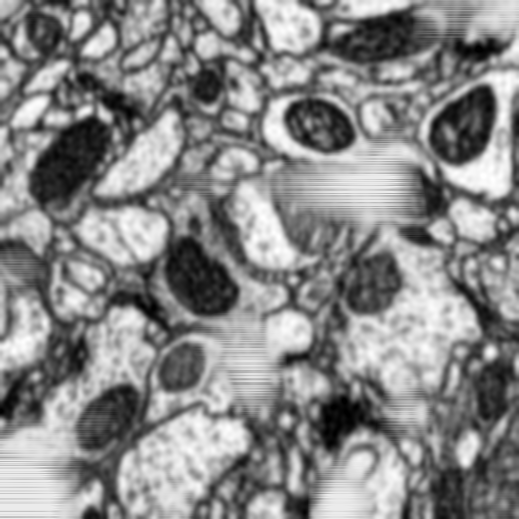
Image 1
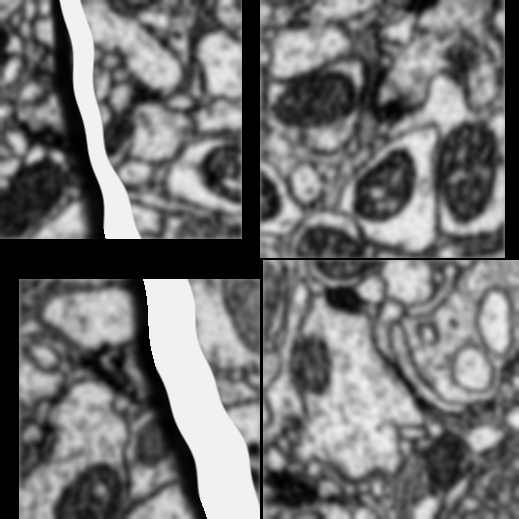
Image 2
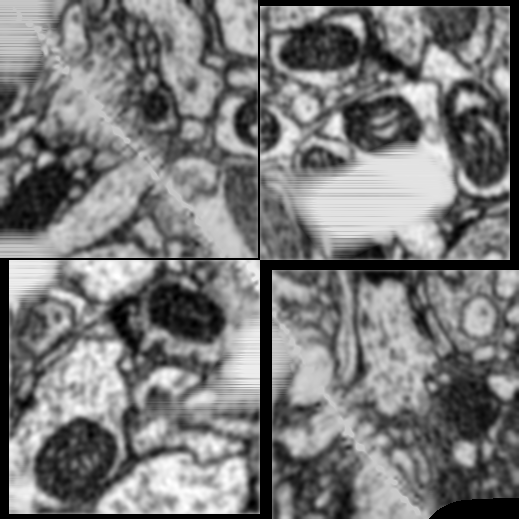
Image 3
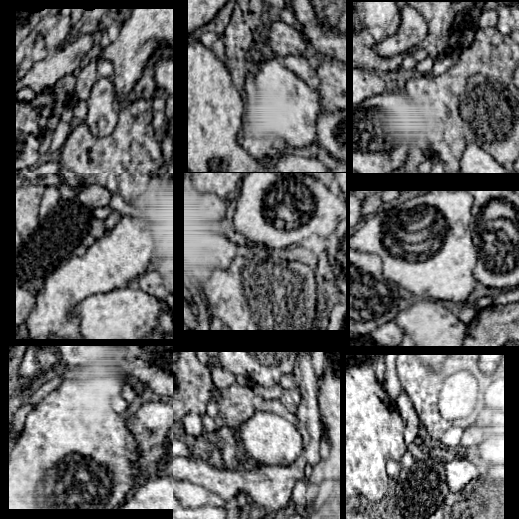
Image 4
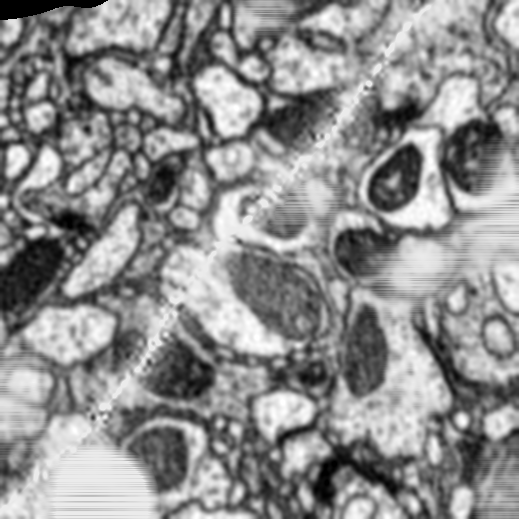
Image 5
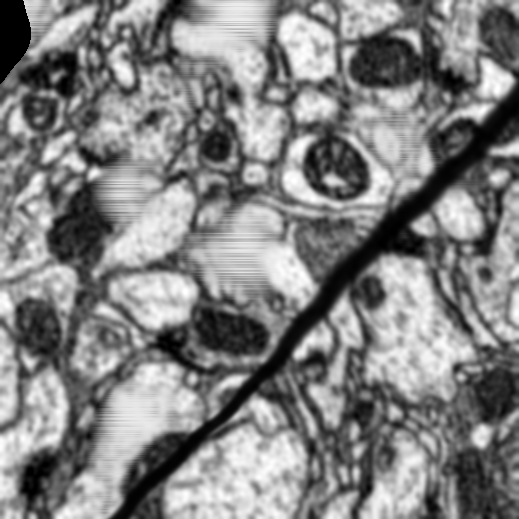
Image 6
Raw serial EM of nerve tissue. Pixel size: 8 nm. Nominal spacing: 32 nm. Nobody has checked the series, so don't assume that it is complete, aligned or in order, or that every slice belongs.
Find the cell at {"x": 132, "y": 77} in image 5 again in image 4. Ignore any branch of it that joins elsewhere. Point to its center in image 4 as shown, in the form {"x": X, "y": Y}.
{"x": 214, "y": 113}

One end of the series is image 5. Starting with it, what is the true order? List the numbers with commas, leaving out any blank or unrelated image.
5, 1, 2, 6, 3, 4

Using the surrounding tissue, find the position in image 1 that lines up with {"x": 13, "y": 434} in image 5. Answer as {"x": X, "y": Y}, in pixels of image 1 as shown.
{"x": 73, "y": 316}

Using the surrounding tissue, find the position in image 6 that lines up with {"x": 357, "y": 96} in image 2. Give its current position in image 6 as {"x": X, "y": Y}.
{"x": 415, "y": 64}

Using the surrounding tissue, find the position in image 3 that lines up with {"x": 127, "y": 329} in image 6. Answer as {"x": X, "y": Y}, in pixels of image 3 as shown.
{"x": 73, "y": 304}

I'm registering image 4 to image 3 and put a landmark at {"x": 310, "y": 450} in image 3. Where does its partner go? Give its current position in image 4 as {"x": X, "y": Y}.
{"x": 271, "y": 502}

